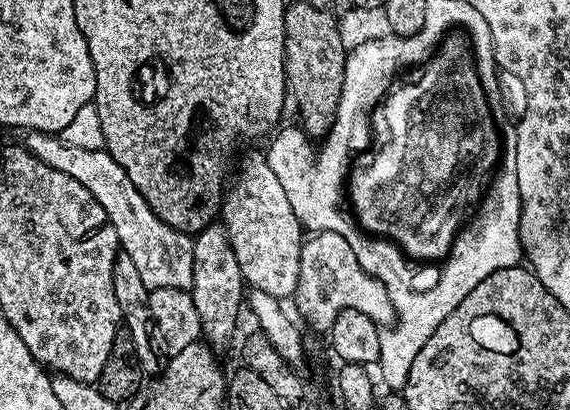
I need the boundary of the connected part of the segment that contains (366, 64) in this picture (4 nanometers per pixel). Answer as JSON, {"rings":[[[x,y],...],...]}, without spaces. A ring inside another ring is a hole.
{"rings":[[[432,16],[428,18],[428,22],[424,22],[420,32],[412,36],[400,38],[397,34],[390,34],[386,38],[370,39],[347,53],[342,91],[334,113],[334,123],[321,139],[322,147],[318,150],[318,159],[314,159],[314,150],[310,147],[311,139],[306,131],[297,125],[290,126],[287,130],[279,129],[269,139],[270,150],[265,151],[272,172],[276,172],[280,184],[284,184],[284,192],[288,192],[288,204],[292,204],[292,212],[296,212],[300,224],[310,232],[327,230],[344,236],[352,252],[356,252],[356,260],[360,260],[366,271],[385,284],[388,296],[394,305],[396,325],[381,331],[377,365],[382,366],[382,378],[394,392],[401,391],[405,386],[408,372],[412,368],[412,360],[416,360],[428,336],[436,332],[436,328],[455,310],[460,300],[464,300],[464,296],[468,296],[468,292],[472,292],[472,288],[476,288],[476,284],[480,284],[480,280],[487,278],[494,270],[519,265],[524,258],[522,240],[518,237],[522,201],[520,188],[516,184],[516,126],[504,105],[502,90],[498,84],[500,67],[494,61],[492,40],[478,40],[478,50],[480,50],[480,68],[484,84],[488,88],[494,112],[504,120],[508,132],[506,166],[494,190],[444,190],[446,196],[454,194],[450,198],[442,198],[442,202],[446,204],[428,204],[442,208],[450,206],[450,228],[446,208],[442,210],[440,216],[438,214],[428,218],[424,216],[420,224],[430,226],[426,228],[428,234],[422,238],[436,240],[436,246],[444,246],[442,250],[436,252],[438,256],[436,254],[432,256],[432,248],[430,257],[427,254],[396,254],[394,252],[396,244],[392,242],[382,244],[380,238],[374,240],[372,234],[364,236],[354,220],[350,220],[348,226],[348,222],[344,222],[340,214],[334,210],[338,198],[338,184],[346,162],[346,152],[360,148],[366,142],[366,110],[370,102],[374,102],[380,96],[380,92],[388,86],[390,76],[394,72],[392,68],[400,66],[402,62],[412,62],[420,58],[426,46],[436,40],[444,22],[446,22],[444,18]]]}

